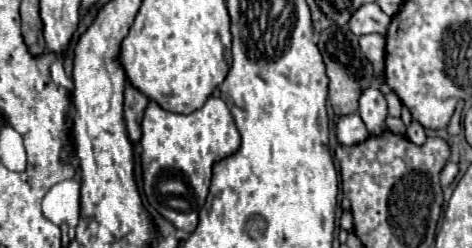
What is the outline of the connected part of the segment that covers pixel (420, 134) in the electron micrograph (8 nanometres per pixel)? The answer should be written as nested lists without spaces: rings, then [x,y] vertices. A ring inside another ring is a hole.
[[[411,124],[409,128],[407,128],[407,134],[405,134],[413,144],[417,144],[417,146],[421,146],[421,144],[425,144],[425,140],[427,140],[427,136],[425,136],[425,128],[421,126],[421,124]]]

